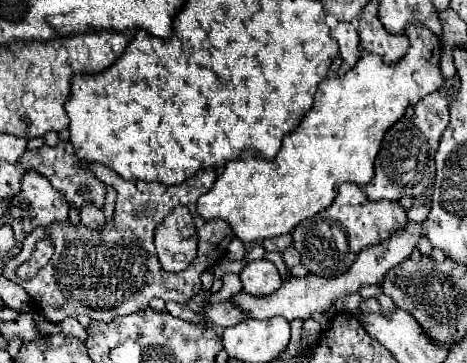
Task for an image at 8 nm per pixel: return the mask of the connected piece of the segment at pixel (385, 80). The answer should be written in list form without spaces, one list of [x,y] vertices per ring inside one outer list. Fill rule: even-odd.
[[[418,22],[408,24],[404,36],[408,36],[410,48],[400,62],[388,66],[382,62],[378,54],[364,52],[358,64],[350,68],[344,76],[324,78],[316,90],[312,110],[302,120],[302,124],[284,138],[276,158],[266,160],[259,152],[248,149],[242,156],[238,156],[238,160],[228,162],[222,174],[216,178],[214,186],[204,196],[200,196],[198,214],[204,220],[226,220],[232,226],[234,234],[246,244],[256,240],[262,242],[266,238],[290,234],[300,220],[310,218],[320,210],[328,208],[342,182],[352,182],[356,186],[368,184],[374,178],[374,160],[380,150],[384,132],[406,114],[408,106],[414,106],[418,100],[422,100],[430,92],[440,90],[444,84],[444,76],[440,72],[440,38]]]

